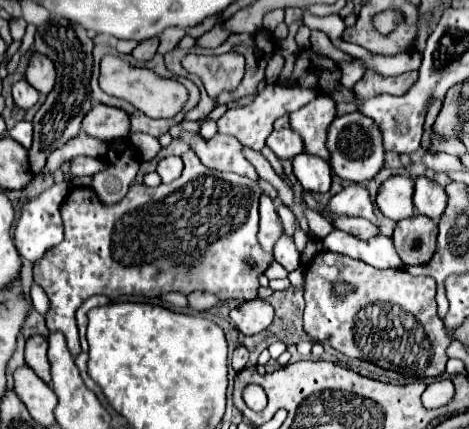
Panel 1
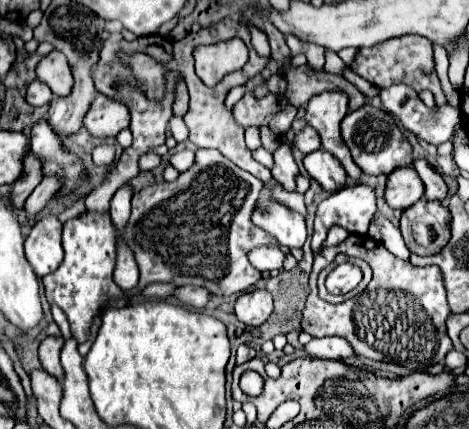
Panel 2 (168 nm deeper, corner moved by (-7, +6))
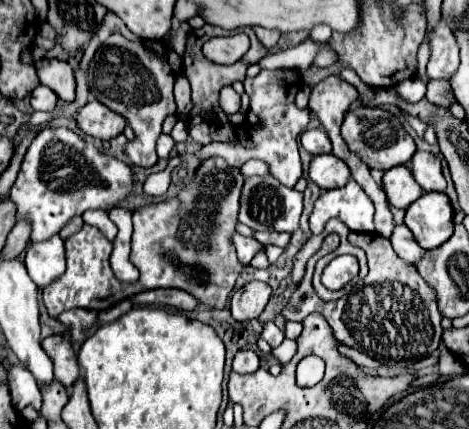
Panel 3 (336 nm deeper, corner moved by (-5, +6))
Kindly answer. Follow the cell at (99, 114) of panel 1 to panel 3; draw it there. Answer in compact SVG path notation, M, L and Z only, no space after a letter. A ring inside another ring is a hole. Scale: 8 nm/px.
M99 100L87 102L75 116L79 128L97 138L97 140L111 140L119 134L123 134L127 122L121 114L115 114L113 110L105 108Z

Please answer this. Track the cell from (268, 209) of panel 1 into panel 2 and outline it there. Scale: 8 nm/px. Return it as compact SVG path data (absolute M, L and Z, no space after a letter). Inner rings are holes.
M225 18L225 20L217 22L217 26L211 26L209 30L211 30L211 42L215 42L215 40L227 40L227 38L247 38L247 46L249 46L249 52L251 52L251 60L247 62L247 66L245 66L243 70L233 72L231 76L225 76L225 78L219 82L219 86L207 88L207 86L199 80L199 76L195 74L195 70L193 70L193 56L191 56L191 52L193 52L195 46L205 44L201 32L191 32L191 34L187 34L185 38L181 38L181 40L177 40L177 42L173 44L173 48L175 48L175 58L169 62L169 68L171 68L171 70L179 70L179 72L183 74L183 78L185 78L185 82L187 82L187 88L189 88L189 96L191 96L191 100L189 100L189 112L183 116L183 120L185 120L185 124L187 124L187 128L189 128L189 140L191 140L193 144L197 144L199 148L215 148L215 150L219 150L225 158L229 158L229 160L231 160L233 164L237 164L241 170L247 170L247 172L251 172L253 176L261 178L263 182L269 182L269 180L273 180L271 172L269 172L265 166L261 166L261 164L251 156L251 150L245 146L245 140L243 140L243 128L239 128L239 126L235 124L233 116L231 116L231 114L225 110L225 106L223 106L223 100L225 100L227 92L229 92L231 88L235 88L235 86L245 84L245 82L251 80L255 74L259 74L259 72L267 66L269 58L257 56L257 52L255 52L253 46L251 46L251 38L249 38L247 26L243 26L243 24L239 24L239 22L231 20L231 18Z

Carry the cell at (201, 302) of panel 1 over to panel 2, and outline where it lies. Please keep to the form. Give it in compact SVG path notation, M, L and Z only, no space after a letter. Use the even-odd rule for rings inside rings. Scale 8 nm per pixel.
M181 286L175 290L173 294L177 300L181 300L183 304L187 306L193 306L193 308L205 308L207 302L209 302L209 292L205 288L195 288L195 286Z

